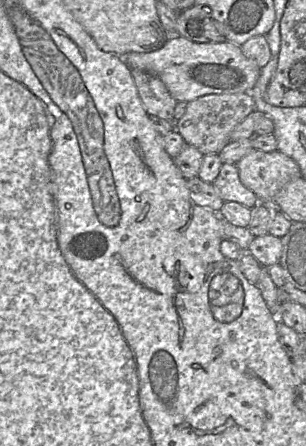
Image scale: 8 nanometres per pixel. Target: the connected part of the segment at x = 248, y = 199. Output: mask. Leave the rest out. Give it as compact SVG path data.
M223 163L212 184L224 202L234 201L250 209L259 203L258 197L241 183L236 164Z

